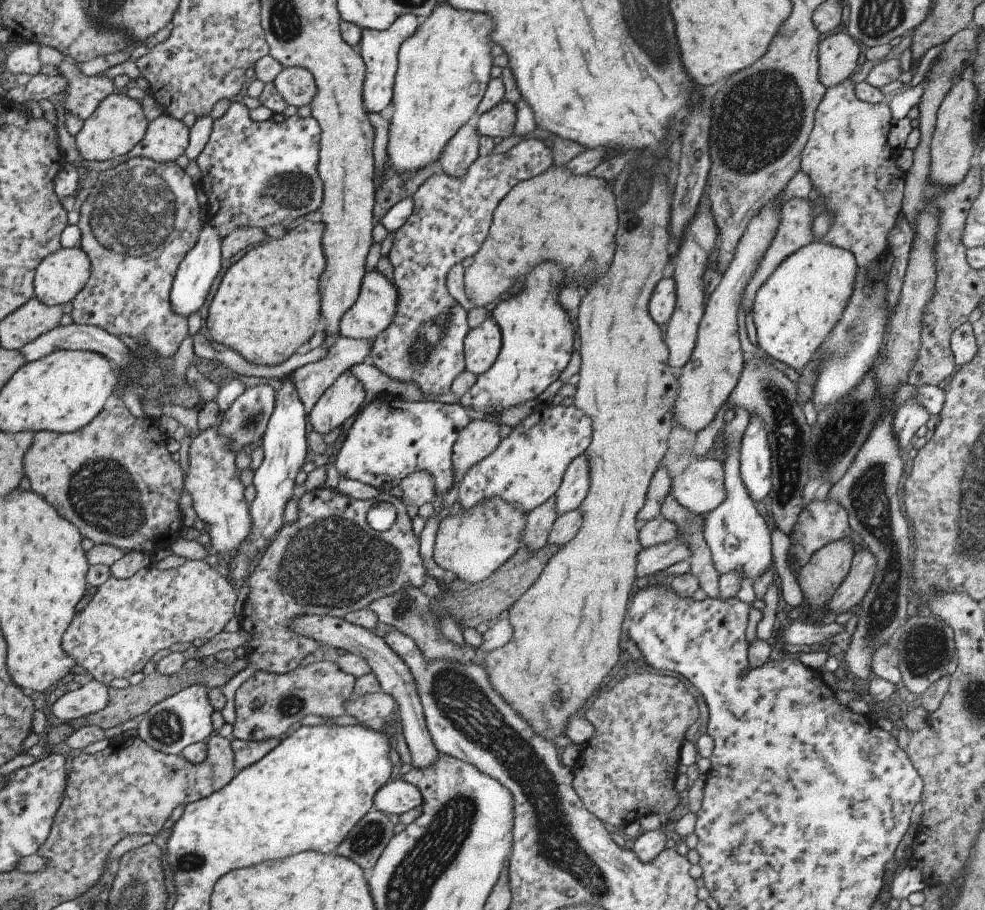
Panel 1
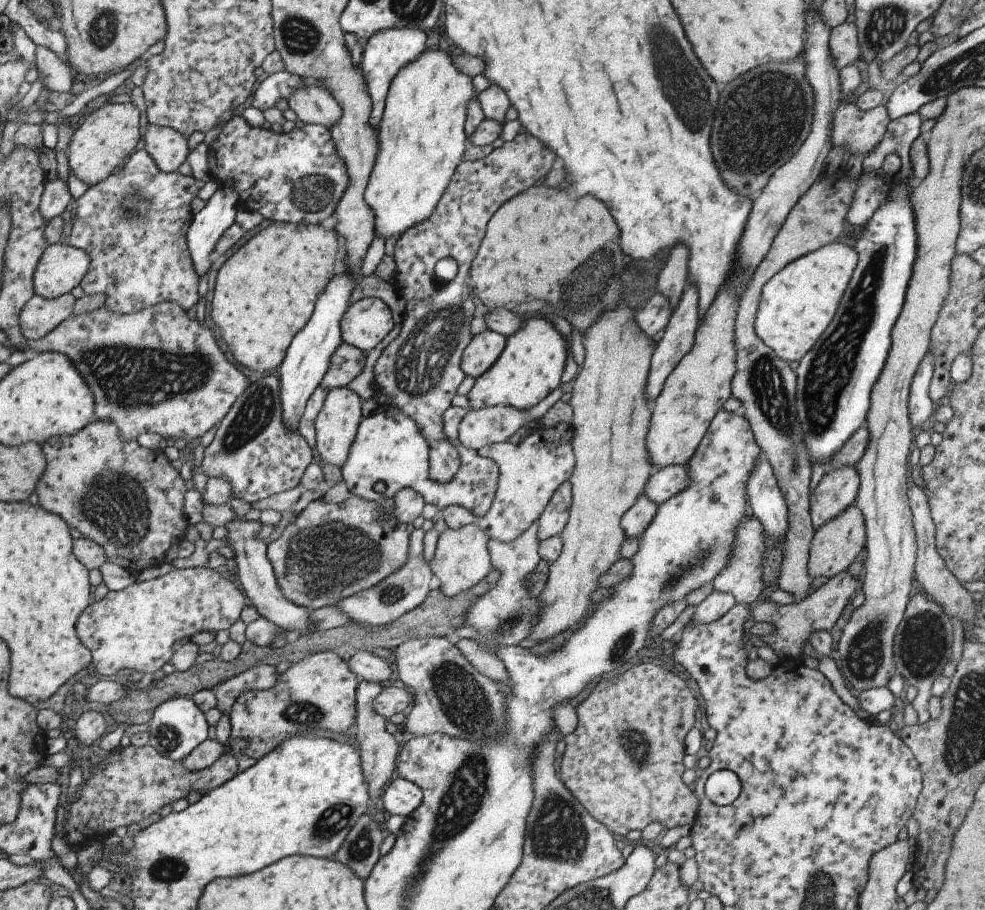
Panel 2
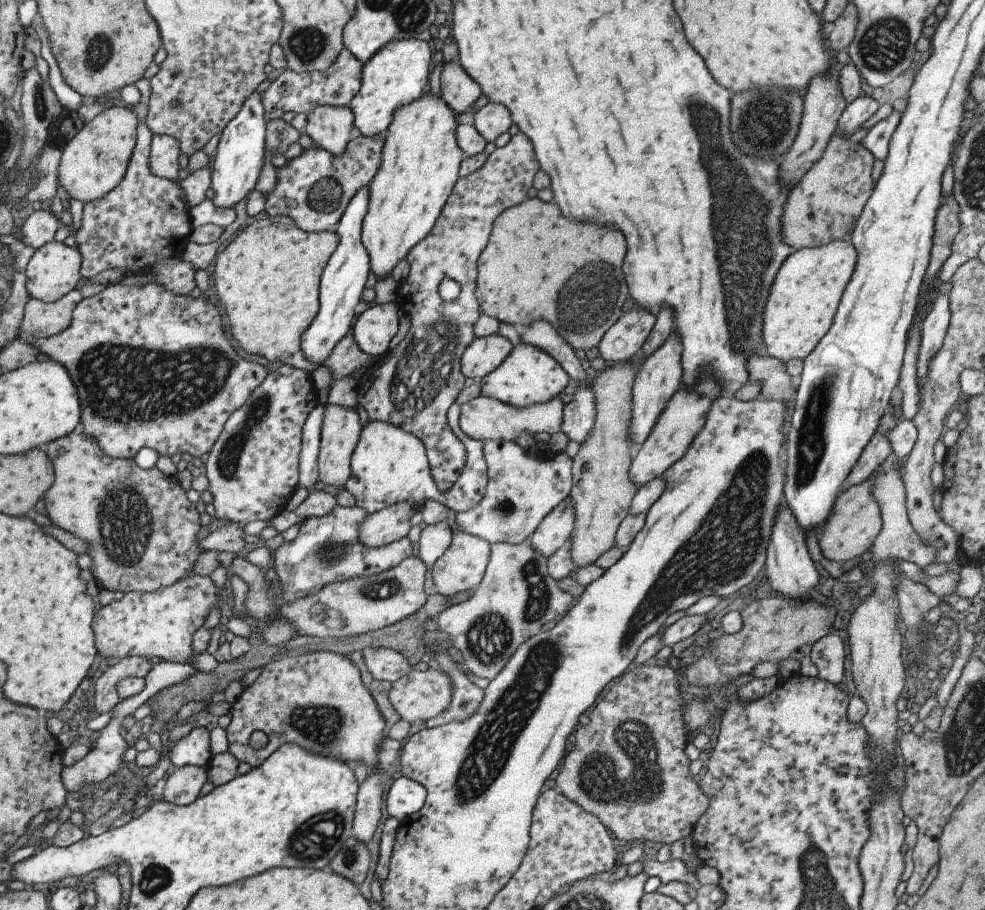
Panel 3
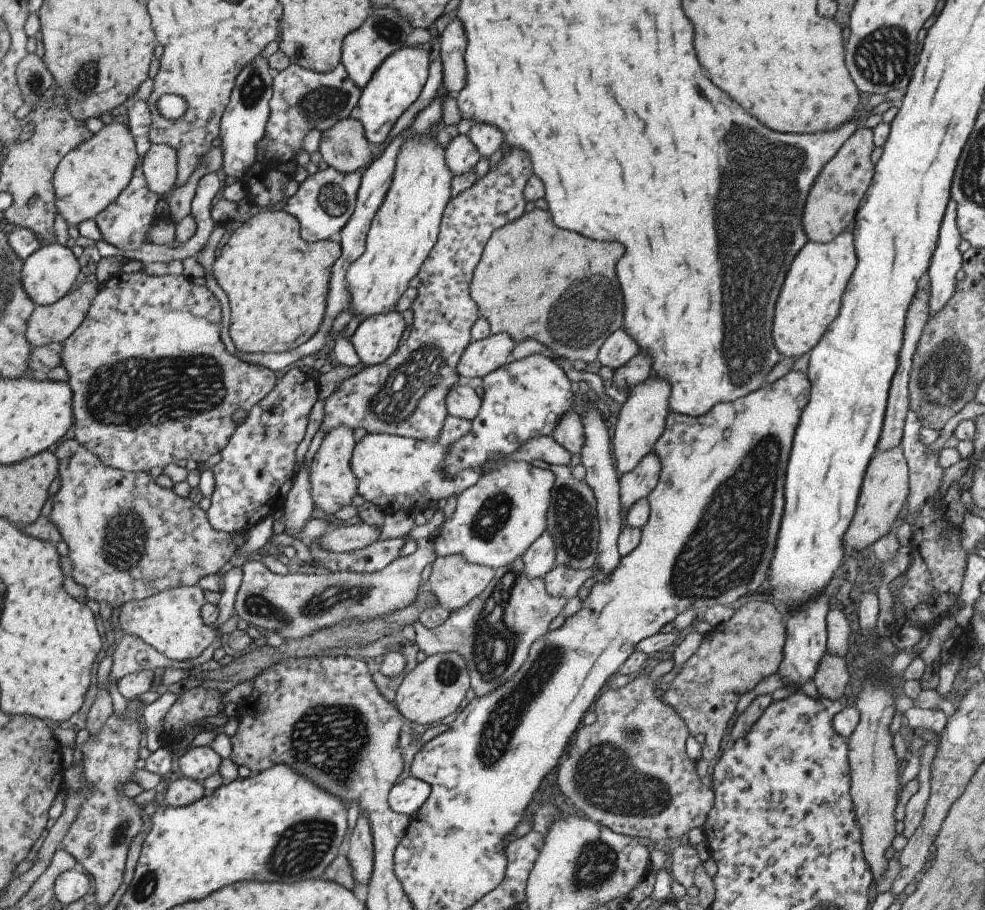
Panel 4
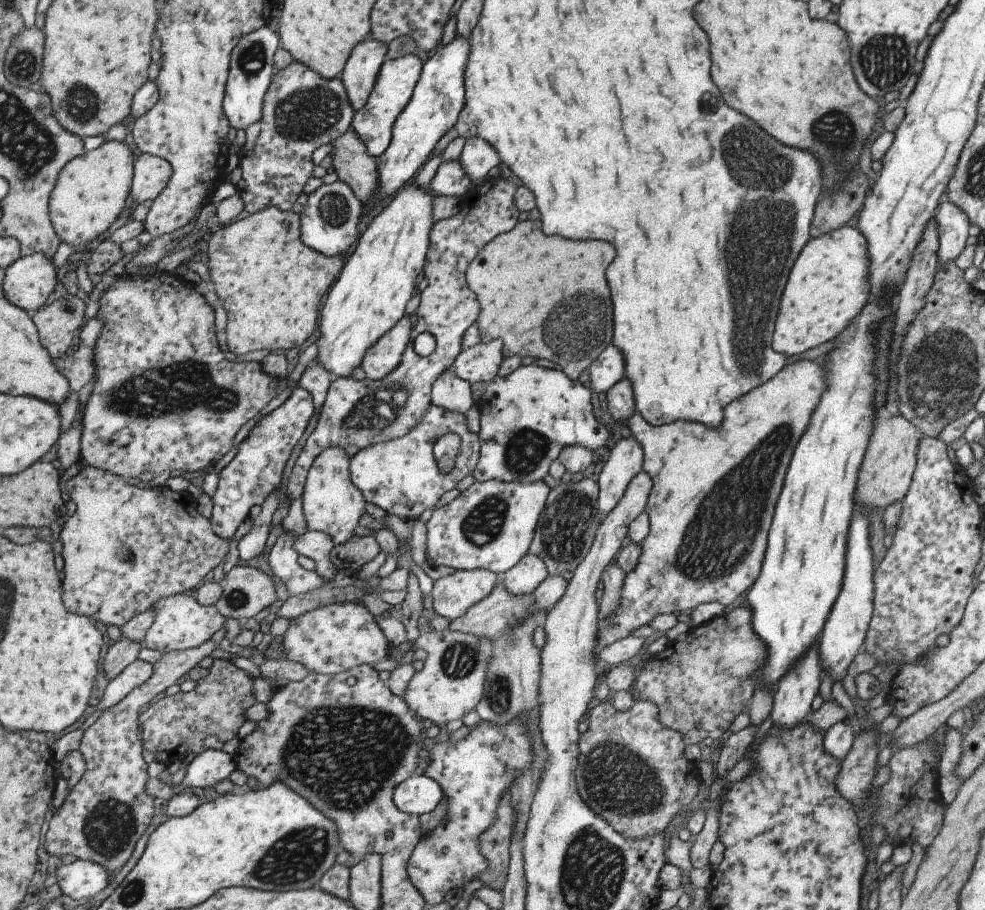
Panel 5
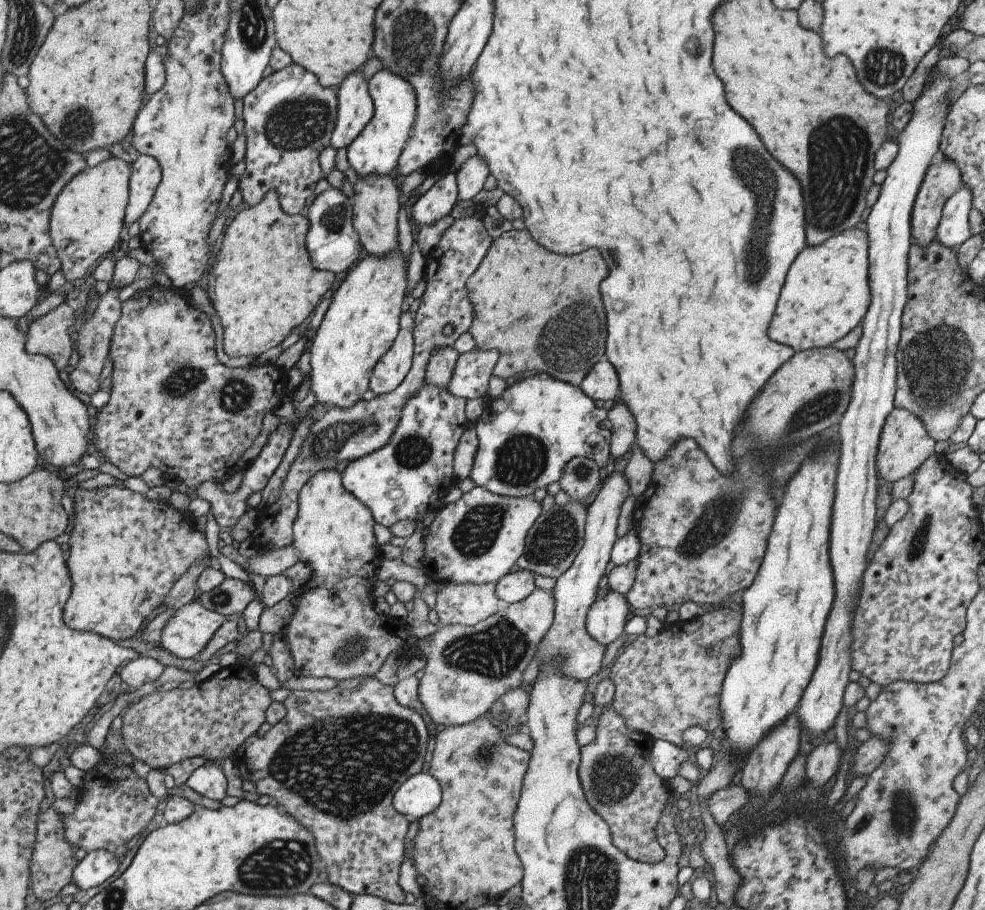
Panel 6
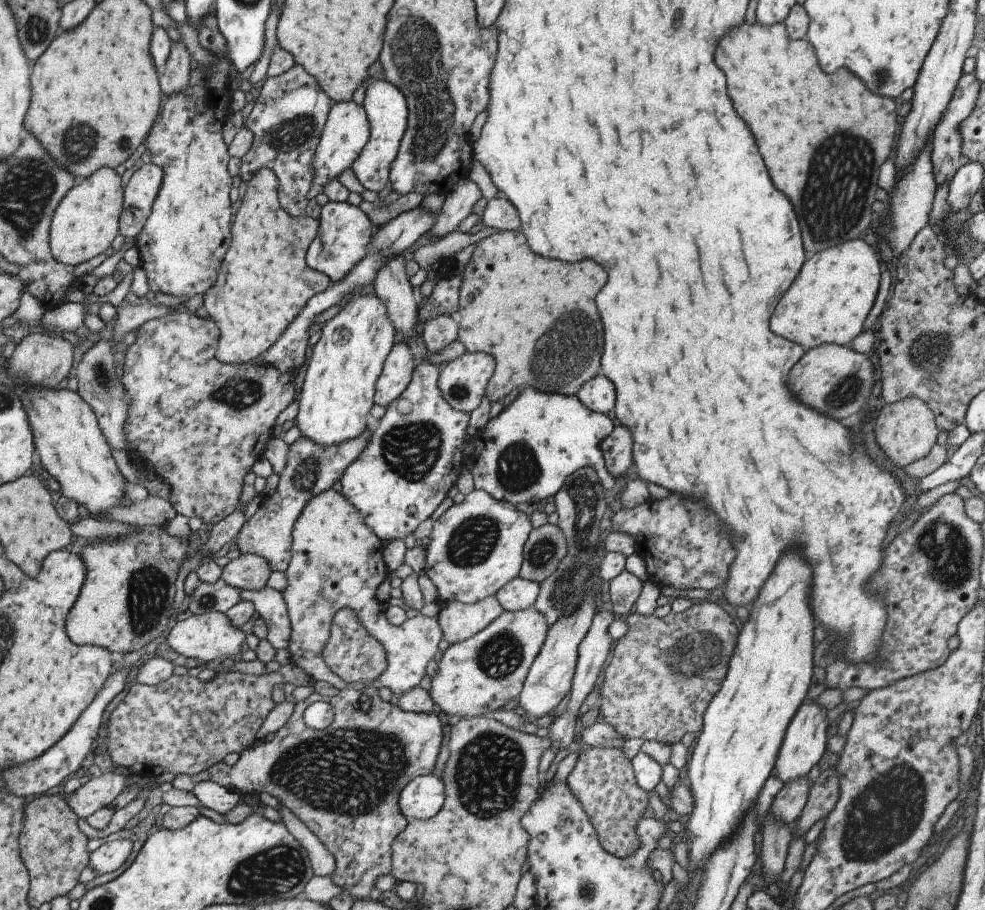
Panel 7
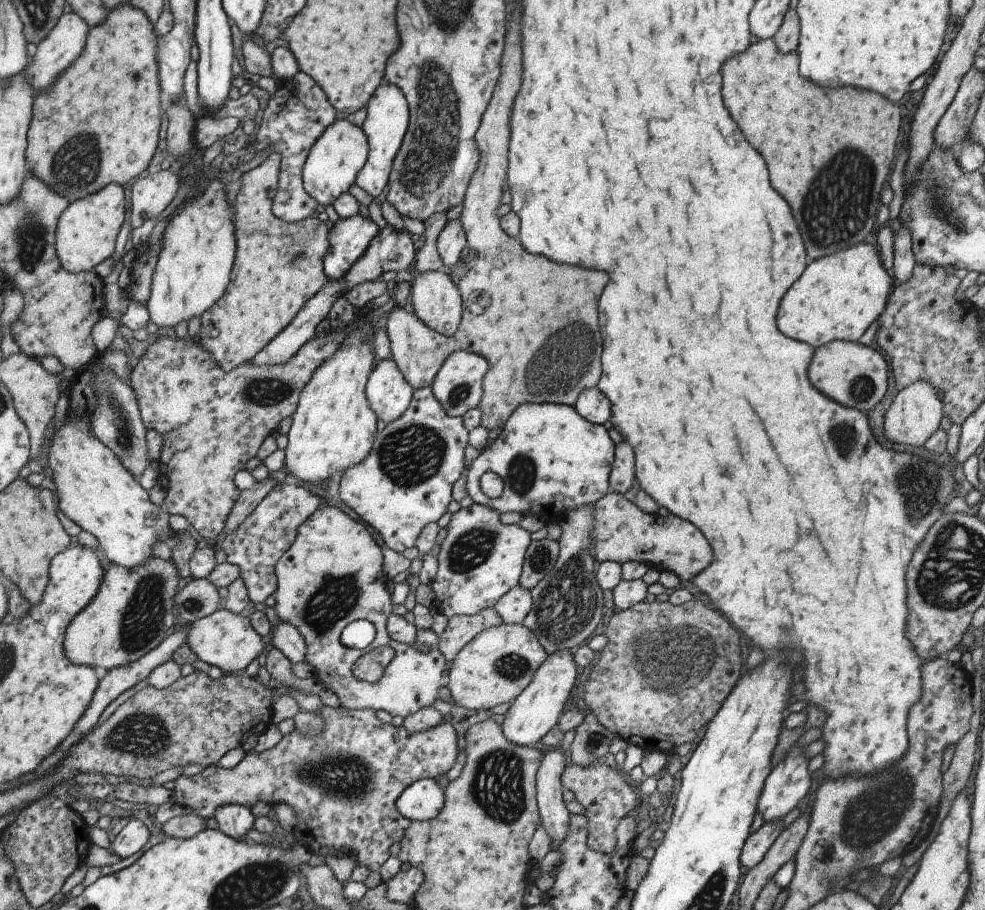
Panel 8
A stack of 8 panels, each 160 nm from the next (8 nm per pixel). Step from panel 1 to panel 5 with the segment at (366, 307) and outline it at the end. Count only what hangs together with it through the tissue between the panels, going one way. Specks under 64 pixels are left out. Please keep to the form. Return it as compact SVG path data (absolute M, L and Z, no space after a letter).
M404 314L380 339L364 352L360 365L364 376L371 380L382 379L402 359L402 350L410 341L409 315Z

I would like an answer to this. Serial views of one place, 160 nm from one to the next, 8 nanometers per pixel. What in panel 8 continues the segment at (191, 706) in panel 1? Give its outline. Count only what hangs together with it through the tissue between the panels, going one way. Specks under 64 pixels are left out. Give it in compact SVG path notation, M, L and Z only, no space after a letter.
M227 803L215 808L213 818L217 823L217 828L232 839L243 840L243 834L252 829L254 816L250 808L235 804Z

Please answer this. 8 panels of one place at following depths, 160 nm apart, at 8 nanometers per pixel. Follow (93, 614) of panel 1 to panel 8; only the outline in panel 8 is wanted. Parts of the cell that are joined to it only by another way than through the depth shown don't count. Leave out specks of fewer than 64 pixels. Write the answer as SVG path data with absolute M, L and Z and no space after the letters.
M227 609L216 610L189 624L184 638L189 650L199 660L227 673L245 668L261 652L261 637L252 628L246 613L236 615Z

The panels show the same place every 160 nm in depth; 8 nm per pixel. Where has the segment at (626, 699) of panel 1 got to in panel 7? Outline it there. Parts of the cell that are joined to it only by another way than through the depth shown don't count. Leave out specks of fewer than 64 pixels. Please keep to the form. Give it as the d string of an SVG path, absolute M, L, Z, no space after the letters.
M583 745L578 752L573 769L569 772L565 781L571 789L572 795L580 802L580 806L583 807L585 814L590 819L599 844L608 853L620 859L631 856L640 847L640 838L637 836L635 827L647 806L647 797L646 791L635 782L630 760L623 755L620 747Z

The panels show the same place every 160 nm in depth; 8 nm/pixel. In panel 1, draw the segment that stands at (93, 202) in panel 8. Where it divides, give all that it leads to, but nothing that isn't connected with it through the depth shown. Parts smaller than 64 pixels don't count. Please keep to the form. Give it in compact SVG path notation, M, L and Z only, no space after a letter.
M109 94L97 104L91 116L83 120L79 132L75 134L75 148L79 158L88 162L105 162L111 158L121 157L143 138L147 124L139 101L126 95Z

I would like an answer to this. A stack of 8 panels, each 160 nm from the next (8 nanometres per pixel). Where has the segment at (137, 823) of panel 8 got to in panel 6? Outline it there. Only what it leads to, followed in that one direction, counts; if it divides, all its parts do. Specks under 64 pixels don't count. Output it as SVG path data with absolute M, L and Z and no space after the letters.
M103 849L91 851L73 867L70 882L73 882L79 890L99 886L115 874L118 864L115 856L109 851Z

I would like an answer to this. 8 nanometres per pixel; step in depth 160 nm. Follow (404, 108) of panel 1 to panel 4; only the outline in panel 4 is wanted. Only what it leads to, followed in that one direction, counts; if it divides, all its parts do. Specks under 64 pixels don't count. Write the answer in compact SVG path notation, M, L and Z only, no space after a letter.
M435 134L425 136L425 138L407 140L407 144L403 144L403 148L399 150L391 186L389 186L383 202L377 208L375 216L371 218L363 252L355 262L351 262L347 266L345 288L347 288L347 298L349 298L347 309L352 314L352 326L357 324L359 317L361 320L365 320L369 316L394 311L397 301L408 288L409 280L419 272L423 260L435 244L443 210L450 200L450 181L453 177L443 162L443 152L444 150L437 146Z

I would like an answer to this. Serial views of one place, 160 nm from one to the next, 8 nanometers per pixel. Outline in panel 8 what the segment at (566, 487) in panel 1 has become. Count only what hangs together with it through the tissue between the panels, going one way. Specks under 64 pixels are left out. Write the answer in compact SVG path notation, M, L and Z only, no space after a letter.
M517 584L492 606L505 624L521 623L531 606L530 590Z

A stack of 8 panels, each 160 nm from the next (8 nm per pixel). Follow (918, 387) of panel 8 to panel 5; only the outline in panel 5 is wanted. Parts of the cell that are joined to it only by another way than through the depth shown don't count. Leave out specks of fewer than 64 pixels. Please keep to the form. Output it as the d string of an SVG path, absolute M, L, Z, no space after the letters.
M879 414L857 474L856 504L870 513L877 508L887 508L905 496L908 491L912 472L915 468L916 448L921 434L907 419L900 415L887 417Z

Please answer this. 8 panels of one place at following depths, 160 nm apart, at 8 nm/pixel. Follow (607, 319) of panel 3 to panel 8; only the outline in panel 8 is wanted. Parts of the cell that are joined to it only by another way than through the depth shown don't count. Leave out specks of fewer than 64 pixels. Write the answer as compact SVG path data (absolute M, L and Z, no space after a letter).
M515 8L511 22L508 25L505 23L505 30L500 58L500 75L474 134L474 141L478 148L478 167L469 179L459 217L466 238L466 245L475 250L475 262L473 262L473 266L468 267L465 276L460 278L456 284L462 306L462 315L457 330L452 336L458 350L479 354L490 366L482 378L482 395L477 406L482 414L479 425L488 430L498 424L503 426L511 411L514 411L515 407L520 404L547 402L573 406L579 392L597 386L601 336L597 330L595 306L597 306L597 298L599 298L603 286L607 284L605 272L571 268L569 264L555 264L555 262L547 260L545 256L527 254L521 248L521 244L515 240L515 237L511 238L505 234L499 226L495 209L501 204L499 202L502 194L501 186L505 184L506 177L505 160L507 138L509 138L507 120L509 120L513 96L519 88L519 58L521 58L521 54L519 54L519 8Z

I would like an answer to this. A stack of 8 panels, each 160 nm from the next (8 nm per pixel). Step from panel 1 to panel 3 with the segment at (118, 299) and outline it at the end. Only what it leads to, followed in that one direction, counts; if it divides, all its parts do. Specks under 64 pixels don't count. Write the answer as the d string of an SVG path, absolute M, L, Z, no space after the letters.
M137 120L135 145L123 180L111 192L107 192L107 196L103 196L101 200L84 204L81 224L73 232L77 243L75 248L81 258L80 277L90 279L97 273L113 270L113 268L131 270L132 273L149 269L151 272L155 272L153 280L155 280L155 284L163 286L163 290L175 292L175 294L190 294L195 286L193 278L195 269L189 262L180 261L192 228L189 205L183 198L184 193L178 184L171 180L155 177L149 172L148 153L152 136L147 124Z

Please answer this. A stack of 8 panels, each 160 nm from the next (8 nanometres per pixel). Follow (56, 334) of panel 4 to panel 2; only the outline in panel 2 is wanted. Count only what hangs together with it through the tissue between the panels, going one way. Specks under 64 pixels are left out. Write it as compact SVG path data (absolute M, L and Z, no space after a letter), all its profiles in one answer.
M70 293L54 299L33 295L22 307L18 316L21 336L28 341L43 338L71 314L75 302Z

